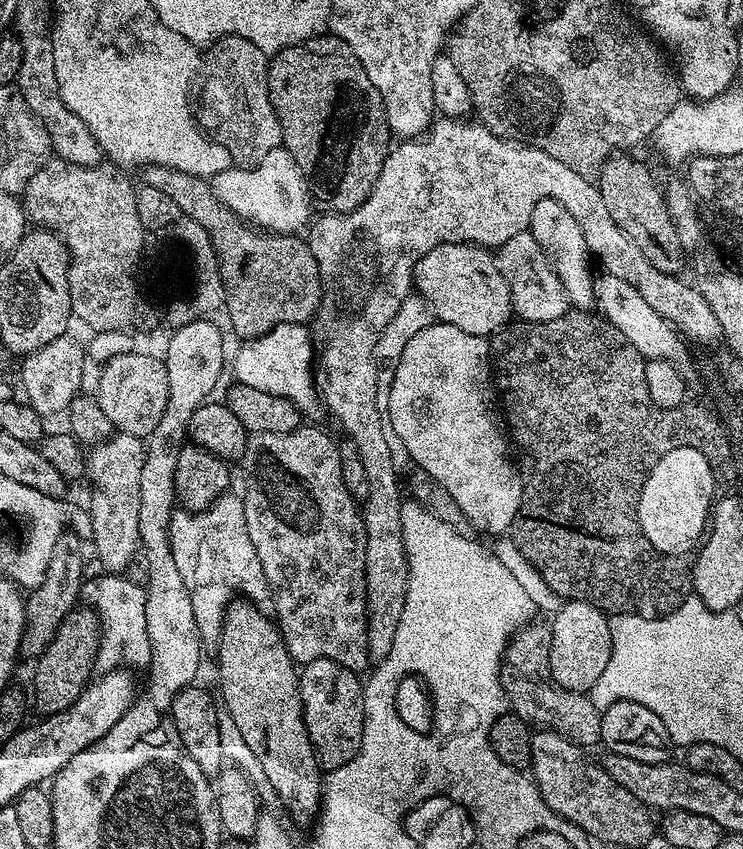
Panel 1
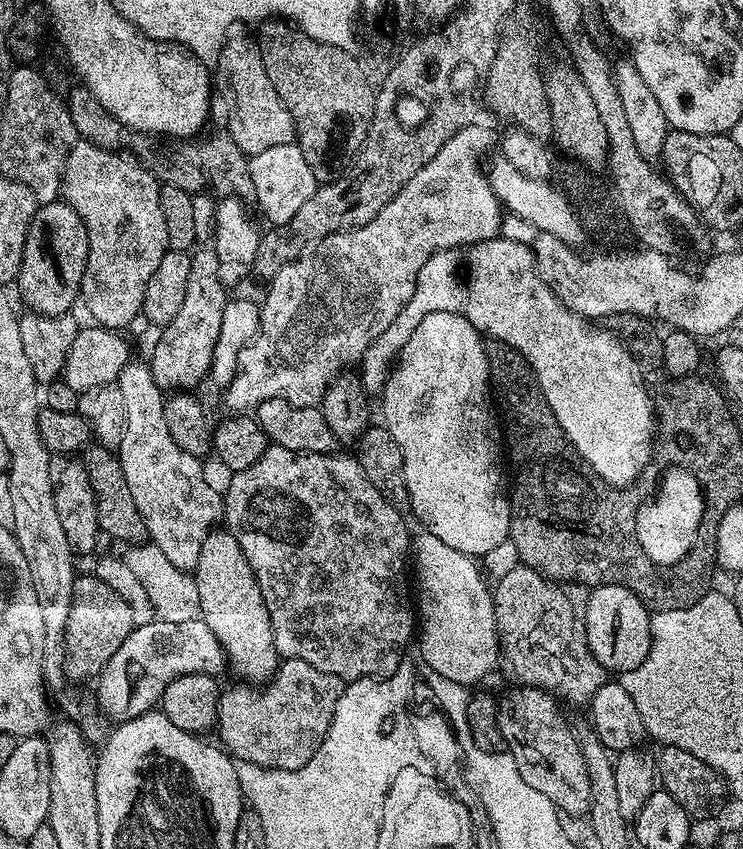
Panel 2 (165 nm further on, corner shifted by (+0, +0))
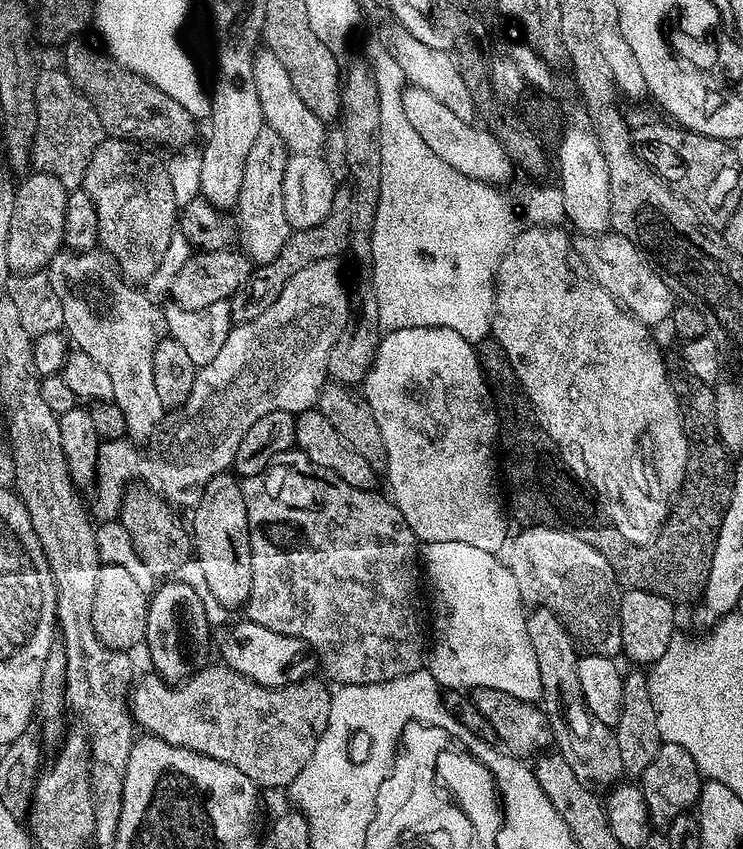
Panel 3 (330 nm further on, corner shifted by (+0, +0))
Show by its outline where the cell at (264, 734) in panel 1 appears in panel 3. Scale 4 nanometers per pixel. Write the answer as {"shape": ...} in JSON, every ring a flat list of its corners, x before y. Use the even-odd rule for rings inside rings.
{"shape":[[228,472,210,478,190,521,194,560,200,564,205,579,203,587,209,597,229,610,243,609,247,605,252,585,250,526,246,518,246,498,242,498,240,485,241,481]]}

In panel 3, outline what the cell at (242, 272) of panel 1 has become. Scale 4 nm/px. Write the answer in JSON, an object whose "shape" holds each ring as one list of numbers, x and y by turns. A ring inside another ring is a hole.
{"shape":[[84,38,68,41,63,45,63,71,83,92,85,98,94,106,109,137,133,142,153,140,164,148,183,150,193,143,196,136,197,121,170,94,162,94,146,78,131,72,112,59,107,51,99,47,91,48]]}

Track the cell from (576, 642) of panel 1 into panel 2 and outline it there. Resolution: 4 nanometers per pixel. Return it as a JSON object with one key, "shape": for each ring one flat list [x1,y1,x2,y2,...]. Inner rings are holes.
{"shape":[[603,588,590,599,591,608,588,610,588,620,584,625,590,654,594,654,600,665,612,674,623,674,642,666,646,654,650,654,648,622,643,608,637,604,637,599,621,588]]}

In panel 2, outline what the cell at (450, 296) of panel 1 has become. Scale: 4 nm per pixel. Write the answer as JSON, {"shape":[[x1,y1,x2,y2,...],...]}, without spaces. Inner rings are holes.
{"shape":[[493,238,480,240,467,252,466,299,462,315,485,337,501,340,514,351,528,355,528,361,537,361,537,371,542,374,554,416,560,419,563,428,568,428,568,436,577,439,578,451,584,452,586,459,592,460,592,465,603,476,608,476,610,482,625,484,632,481,636,468,640,468,648,456,648,428,658,421,656,416,648,420,648,400,644,400,648,388,640,392,640,386,646,380,632,351,615,332,609,332,607,327,589,320,587,316,572,312,554,295,536,271,536,259,529,245]]}

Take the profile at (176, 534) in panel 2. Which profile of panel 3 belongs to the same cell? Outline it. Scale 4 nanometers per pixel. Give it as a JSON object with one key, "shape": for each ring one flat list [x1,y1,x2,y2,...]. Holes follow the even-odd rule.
{"shape":[[61,250,48,263,46,271,58,302,62,302,67,339,110,374,114,389,111,403,122,410,127,435,136,442,147,441,166,415,162,398,158,398,158,389,154,387,152,355,158,333,147,294,125,280,118,265,103,250]]}

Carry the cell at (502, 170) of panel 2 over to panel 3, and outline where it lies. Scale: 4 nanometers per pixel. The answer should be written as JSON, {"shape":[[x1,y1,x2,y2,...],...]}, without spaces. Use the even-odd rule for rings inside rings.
{"shape":[[413,86,405,87,402,92,402,110,406,114,406,122,414,126,418,138,422,138,422,142,426,142,426,146,430,146,430,150,442,158,442,162,450,162,454,170,483,184,497,186,504,186,514,173,512,159,491,132,483,127,475,128,475,123,458,118,445,104,438,102,434,94,426,94,426,90]]}

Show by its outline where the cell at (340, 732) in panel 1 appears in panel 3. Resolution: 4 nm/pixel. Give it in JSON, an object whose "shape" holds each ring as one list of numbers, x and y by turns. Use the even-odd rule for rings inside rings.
{"shape":[[223,663,205,666,183,683,169,684,157,674,149,674,135,681,130,692,131,715,137,729,147,735,157,736,170,742,170,746,185,748,210,758,218,758,246,774,257,789,280,788,288,785,302,774,310,754,314,754,316,743,326,730,330,718,332,692,327,683,319,684,316,678,309,678,302,684,287,684,285,688,258,686,242,674,230,670]]}

